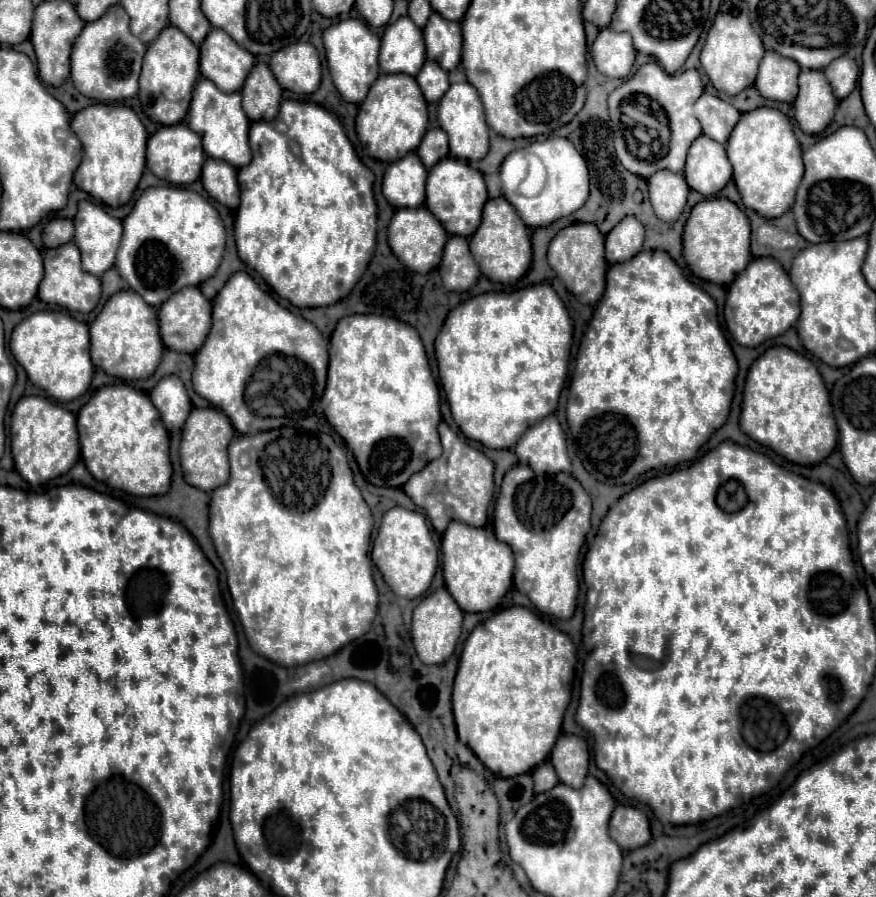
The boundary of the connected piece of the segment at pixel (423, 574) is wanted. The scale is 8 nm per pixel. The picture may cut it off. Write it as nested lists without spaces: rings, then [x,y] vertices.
[[[395,506],[383,514],[371,558],[379,572],[383,574],[385,584],[401,598],[417,598],[429,586],[437,570],[437,548],[431,540],[427,520],[421,512],[413,512],[401,506]]]

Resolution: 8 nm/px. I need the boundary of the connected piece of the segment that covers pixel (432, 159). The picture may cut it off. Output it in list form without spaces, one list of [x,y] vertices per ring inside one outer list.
[[[441,128],[427,130],[421,146],[417,148],[417,154],[421,156],[425,168],[433,168],[441,158],[449,156],[449,146],[447,146],[445,132]]]

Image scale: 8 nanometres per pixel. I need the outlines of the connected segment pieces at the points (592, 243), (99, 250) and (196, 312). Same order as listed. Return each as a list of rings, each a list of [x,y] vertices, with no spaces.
[[[571,224],[563,228],[549,244],[549,264],[555,270],[557,278],[565,284],[565,288],[583,304],[595,306],[605,292],[605,236],[597,230],[595,224]]]
[[[89,200],[79,202],[79,212],[75,216],[75,244],[81,248],[81,264],[85,272],[101,276],[105,270],[109,270],[115,264],[115,254],[121,244],[121,236],[123,236],[121,220],[109,216],[101,206]]]
[[[197,286],[175,292],[159,308],[159,332],[161,332],[163,344],[175,352],[195,354],[203,346],[209,330],[211,330],[211,300],[207,300]]]

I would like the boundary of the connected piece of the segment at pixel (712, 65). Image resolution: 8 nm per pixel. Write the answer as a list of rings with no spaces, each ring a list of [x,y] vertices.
[[[739,2],[739,14],[729,14],[729,12],[719,12],[715,16],[715,22],[707,34],[707,42],[701,50],[701,64],[705,74],[709,76],[711,84],[727,94],[739,94],[745,88],[753,86],[757,78],[757,68],[759,62],[765,54],[765,48],[761,44],[761,38],[753,32],[749,24],[749,14],[743,2]]]

